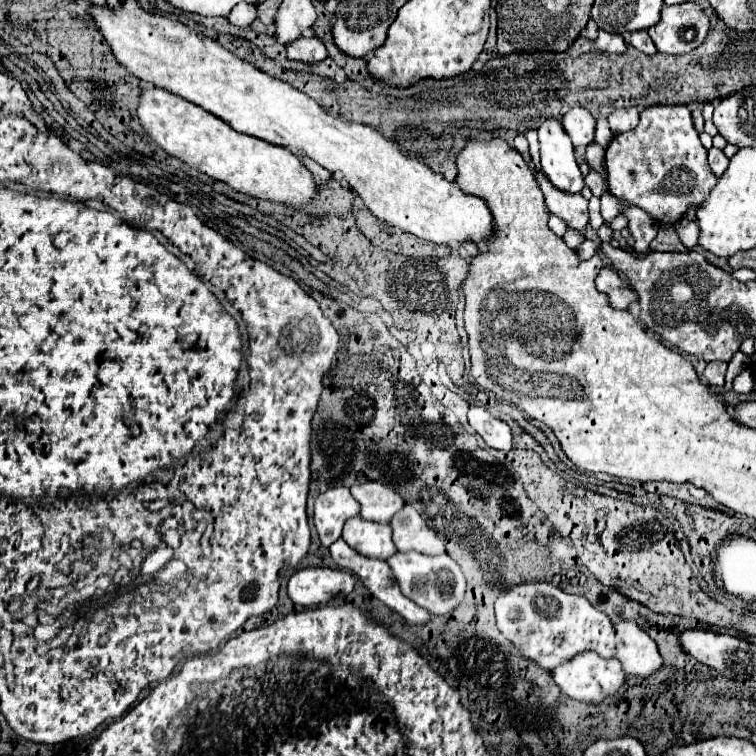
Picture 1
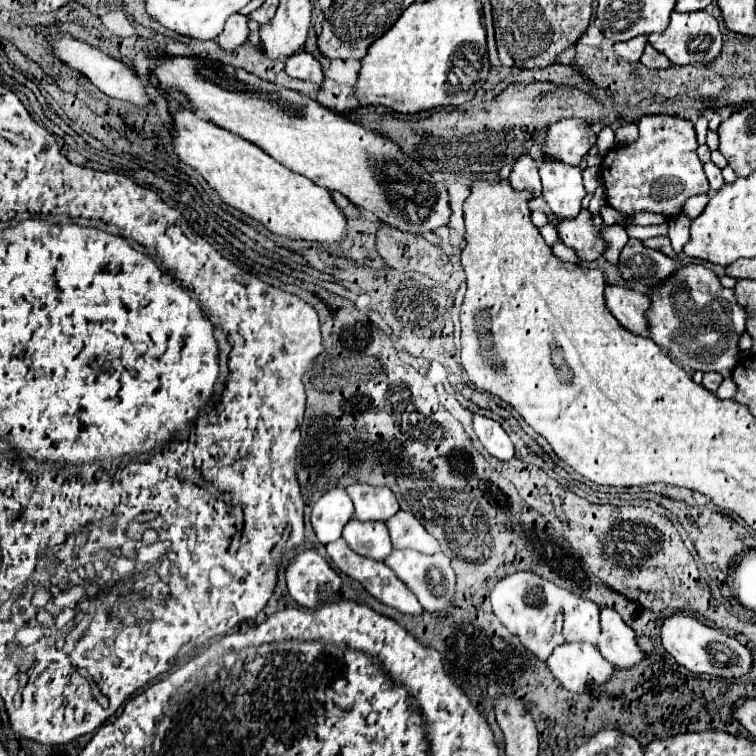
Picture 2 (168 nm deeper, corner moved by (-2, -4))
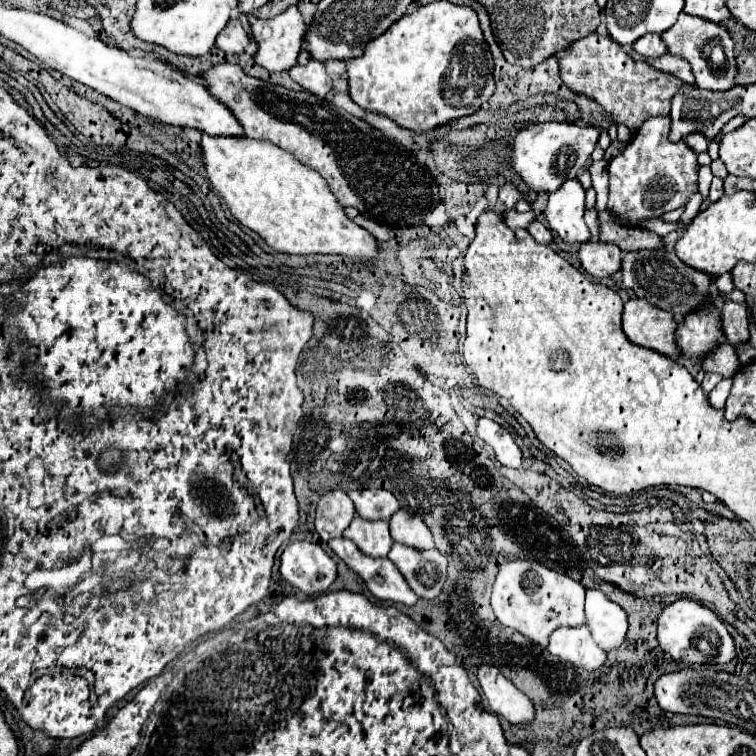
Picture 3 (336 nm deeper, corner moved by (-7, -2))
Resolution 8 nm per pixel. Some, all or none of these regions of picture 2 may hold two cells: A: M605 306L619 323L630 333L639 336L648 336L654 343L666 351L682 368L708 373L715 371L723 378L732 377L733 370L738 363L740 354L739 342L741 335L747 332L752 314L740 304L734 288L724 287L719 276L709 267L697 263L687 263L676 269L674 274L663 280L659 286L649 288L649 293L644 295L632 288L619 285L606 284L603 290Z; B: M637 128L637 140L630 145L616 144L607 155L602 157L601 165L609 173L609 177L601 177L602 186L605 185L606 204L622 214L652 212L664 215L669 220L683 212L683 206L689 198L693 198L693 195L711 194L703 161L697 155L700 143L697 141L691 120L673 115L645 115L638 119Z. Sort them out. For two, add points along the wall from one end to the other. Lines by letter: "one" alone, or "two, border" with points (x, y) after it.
A: two, border (648, 295), (649, 305), (645, 309), (647, 334)
B: one

